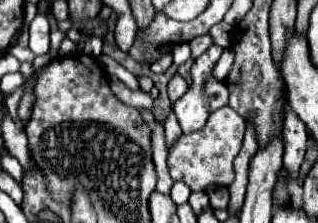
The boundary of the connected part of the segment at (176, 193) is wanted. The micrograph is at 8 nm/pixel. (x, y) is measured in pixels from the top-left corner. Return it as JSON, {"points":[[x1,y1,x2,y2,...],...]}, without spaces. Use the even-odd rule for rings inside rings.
{"points":[[181,181,181,183,175,183,173,189,171,189,171,199,173,199,177,205,187,203,189,195,191,195,191,189,187,189,187,185,185,185,183,181]]}

